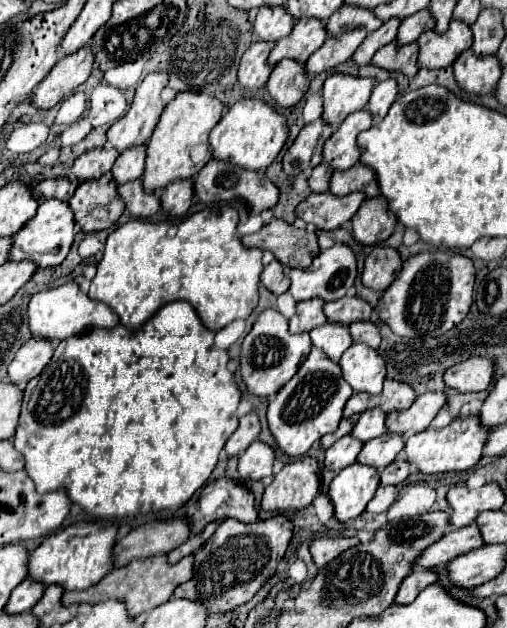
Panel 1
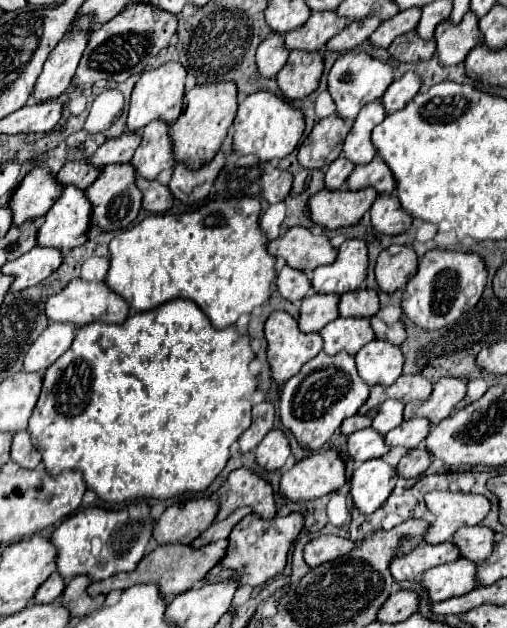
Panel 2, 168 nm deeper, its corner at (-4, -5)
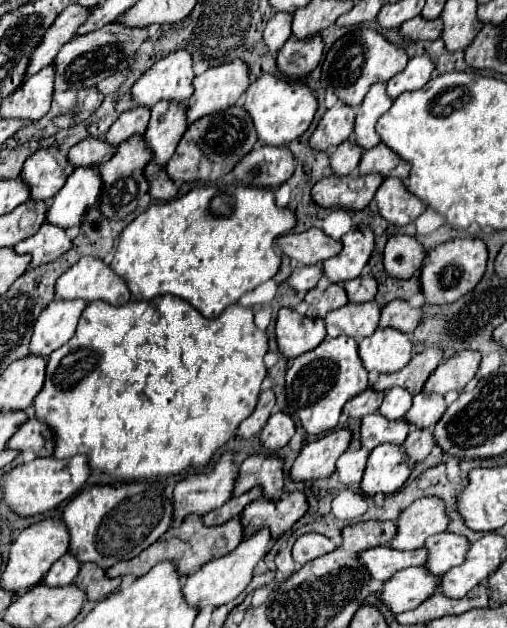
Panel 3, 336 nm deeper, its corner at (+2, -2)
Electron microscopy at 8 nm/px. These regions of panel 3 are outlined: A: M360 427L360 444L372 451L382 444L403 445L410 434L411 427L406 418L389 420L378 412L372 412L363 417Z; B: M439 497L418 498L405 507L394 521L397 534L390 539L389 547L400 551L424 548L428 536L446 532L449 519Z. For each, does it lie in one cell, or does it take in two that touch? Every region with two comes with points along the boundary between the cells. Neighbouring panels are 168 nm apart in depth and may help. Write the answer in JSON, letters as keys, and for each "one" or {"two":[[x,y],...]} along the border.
{"A":"one","B":"one"}

